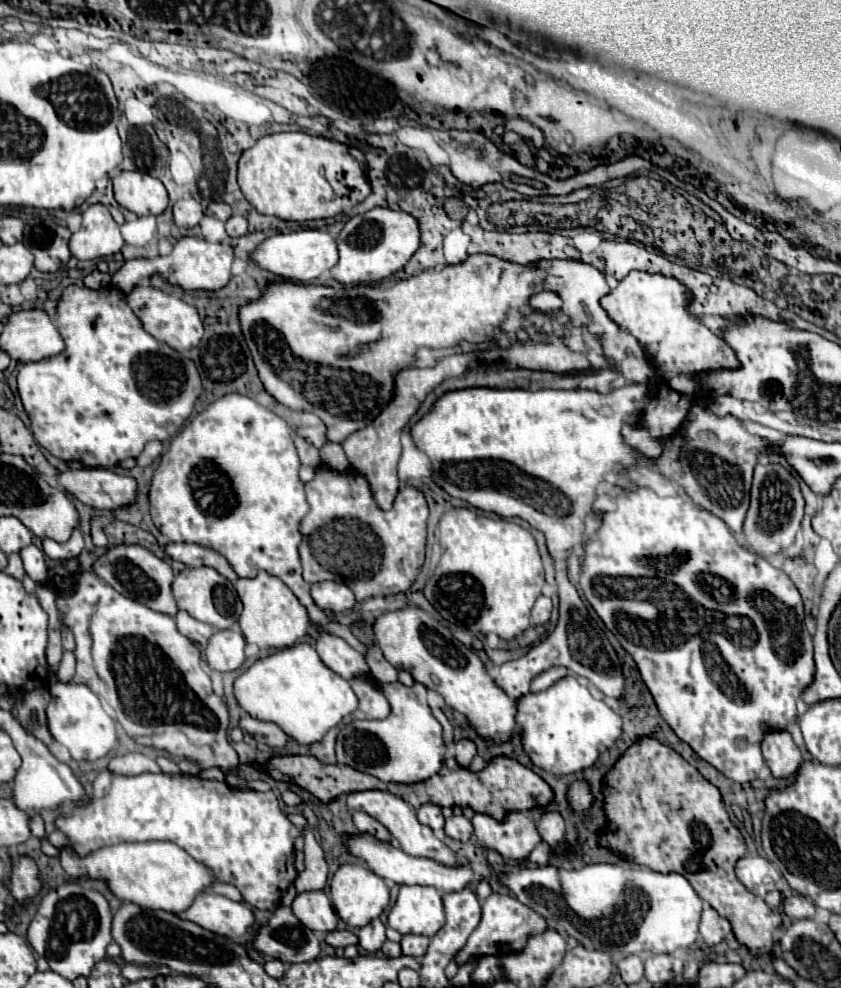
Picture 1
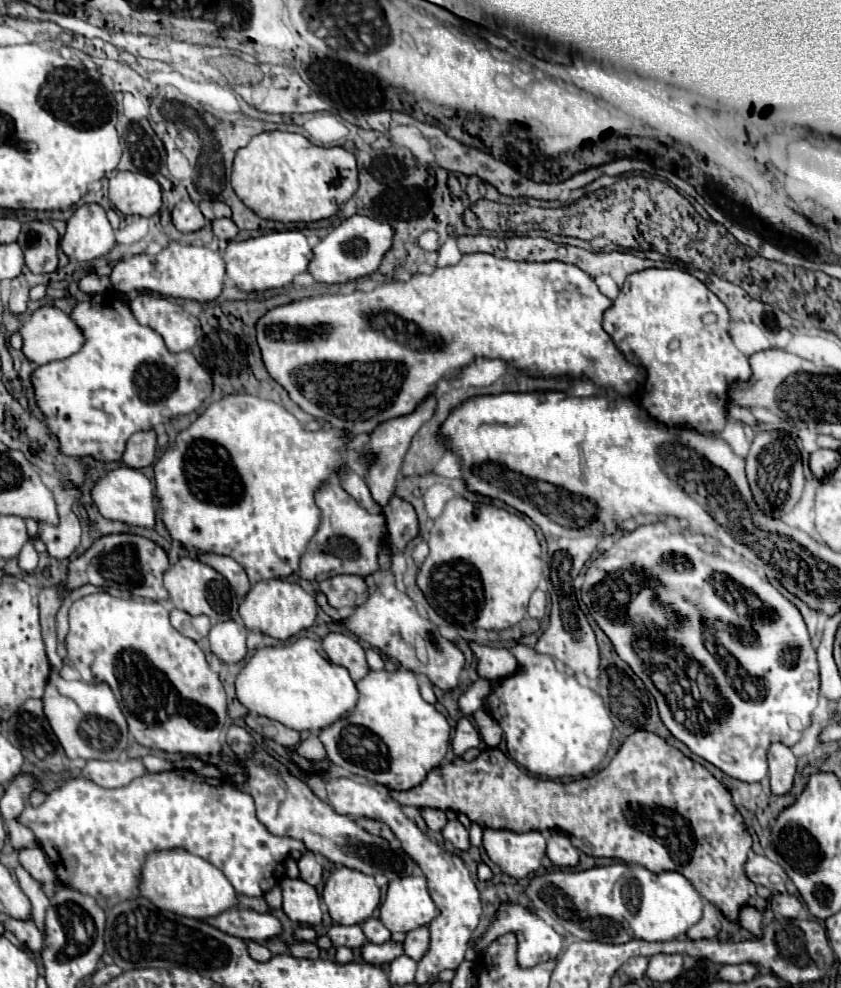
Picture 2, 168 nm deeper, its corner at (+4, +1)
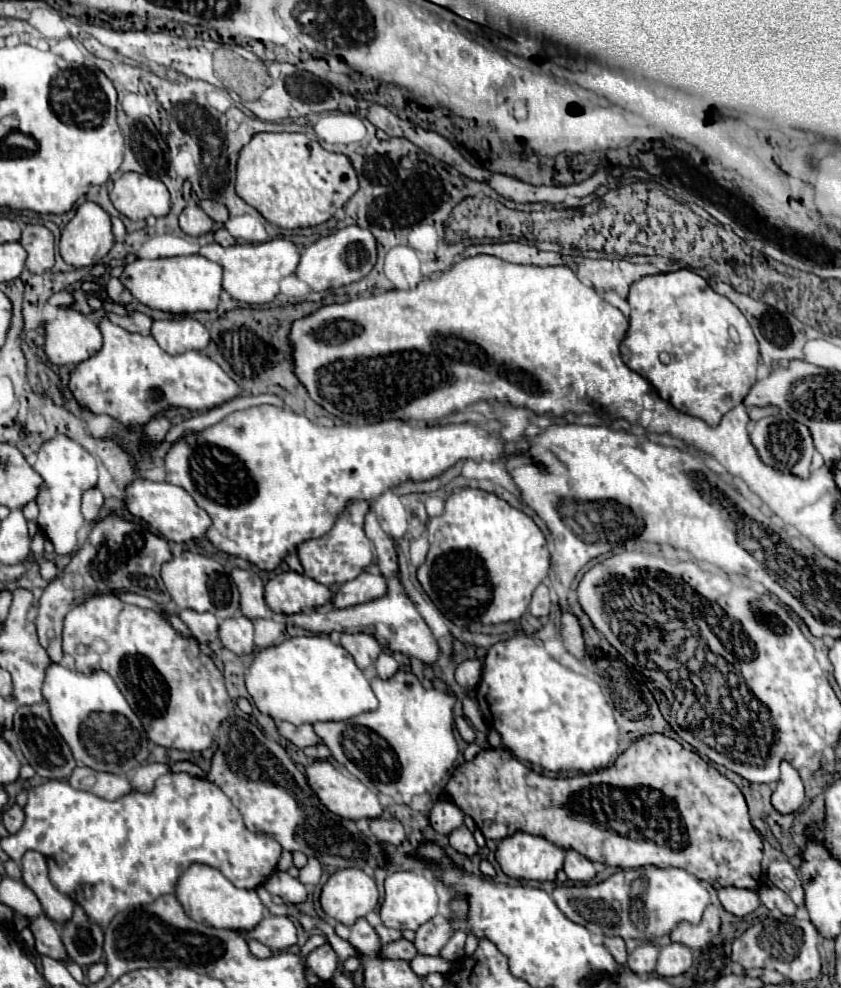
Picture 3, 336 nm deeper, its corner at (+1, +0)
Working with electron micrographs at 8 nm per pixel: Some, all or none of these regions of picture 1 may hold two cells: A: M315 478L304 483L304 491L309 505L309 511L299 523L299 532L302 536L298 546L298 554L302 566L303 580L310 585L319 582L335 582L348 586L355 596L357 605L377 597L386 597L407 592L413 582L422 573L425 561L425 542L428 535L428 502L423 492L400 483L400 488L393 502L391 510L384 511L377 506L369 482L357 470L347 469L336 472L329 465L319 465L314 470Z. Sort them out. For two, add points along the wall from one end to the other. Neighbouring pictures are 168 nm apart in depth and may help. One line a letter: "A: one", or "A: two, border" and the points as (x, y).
A: one

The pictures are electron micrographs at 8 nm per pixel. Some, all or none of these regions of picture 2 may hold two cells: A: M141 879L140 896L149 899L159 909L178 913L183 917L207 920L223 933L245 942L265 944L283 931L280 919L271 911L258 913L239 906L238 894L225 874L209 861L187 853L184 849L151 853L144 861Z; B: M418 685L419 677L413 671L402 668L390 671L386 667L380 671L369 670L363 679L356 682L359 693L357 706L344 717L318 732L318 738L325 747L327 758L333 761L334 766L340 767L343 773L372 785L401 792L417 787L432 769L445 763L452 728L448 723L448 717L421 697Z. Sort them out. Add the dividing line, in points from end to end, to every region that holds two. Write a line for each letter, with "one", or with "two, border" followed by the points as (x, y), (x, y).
A: two, border (238, 906), (223, 910), (216, 916), (206, 919)
B: one

